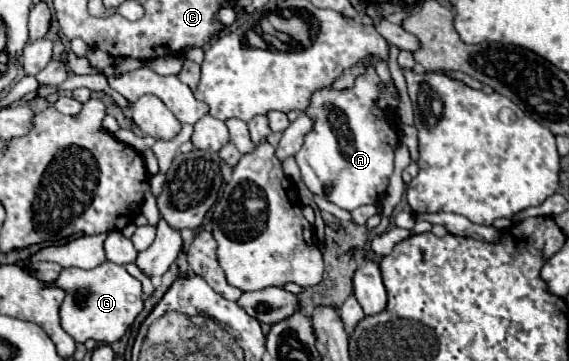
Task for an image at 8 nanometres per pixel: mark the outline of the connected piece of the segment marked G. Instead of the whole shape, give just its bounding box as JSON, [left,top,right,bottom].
[49,261,143,345]

